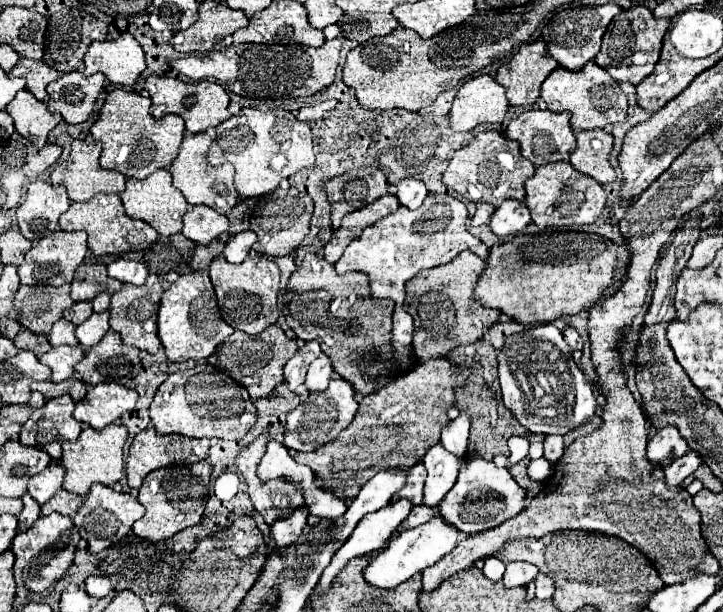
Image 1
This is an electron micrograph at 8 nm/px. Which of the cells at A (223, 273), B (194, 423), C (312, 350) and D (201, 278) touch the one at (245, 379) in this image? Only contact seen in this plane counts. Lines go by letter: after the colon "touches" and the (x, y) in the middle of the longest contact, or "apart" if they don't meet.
A: touches (253, 335)
B: touches (232, 378)
C: touches (287, 361)
D: touches (219, 344)

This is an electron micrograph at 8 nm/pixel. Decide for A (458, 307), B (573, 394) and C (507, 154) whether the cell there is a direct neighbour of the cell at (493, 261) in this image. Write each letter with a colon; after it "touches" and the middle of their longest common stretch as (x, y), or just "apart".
A: touches (479, 300)
B: touches (539, 322)
C: apart

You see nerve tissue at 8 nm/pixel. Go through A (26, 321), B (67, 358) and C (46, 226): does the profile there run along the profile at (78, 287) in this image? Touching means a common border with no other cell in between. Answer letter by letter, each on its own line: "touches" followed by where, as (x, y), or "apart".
A: touches (70, 293)
B: apart
C: apart

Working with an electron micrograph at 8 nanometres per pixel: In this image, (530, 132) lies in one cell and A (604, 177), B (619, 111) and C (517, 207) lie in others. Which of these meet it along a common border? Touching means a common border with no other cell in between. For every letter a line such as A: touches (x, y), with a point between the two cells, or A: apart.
A: touches (575, 148)
B: touches (568, 114)
C: apart

